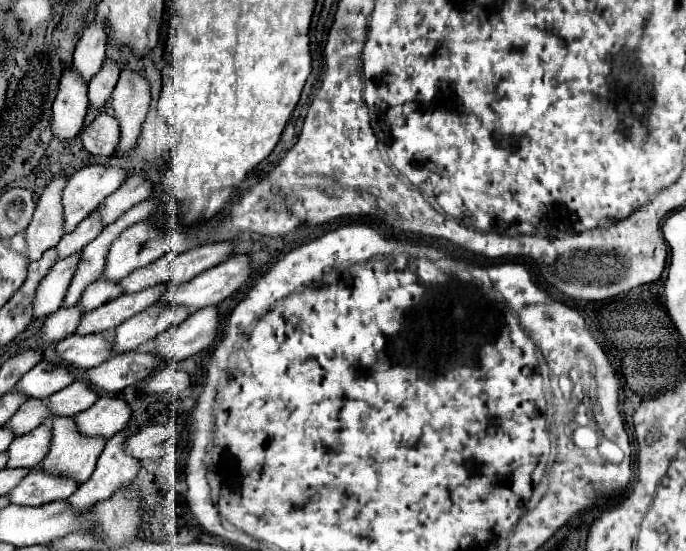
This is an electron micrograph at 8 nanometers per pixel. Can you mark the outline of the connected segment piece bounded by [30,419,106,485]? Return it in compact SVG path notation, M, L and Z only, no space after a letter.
M52 419L50 449L48 449L46 457L36 467L32 467L30 471L42 469L50 475L66 477L66 479L72 479L74 483L82 485L84 481L90 479L90 475L96 467L98 455L102 453L102 447L106 445L106 439L82 439L82 435L74 435L74 427L70 427L70 423L74 423L74 421L72 419Z

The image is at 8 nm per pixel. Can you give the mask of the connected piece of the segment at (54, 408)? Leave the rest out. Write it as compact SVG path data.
M72 383L70 387L58 391L58 395L50 395L46 405L52 417L74 417L82 409L88 409L96 399L98 395L86 387L86 383Z

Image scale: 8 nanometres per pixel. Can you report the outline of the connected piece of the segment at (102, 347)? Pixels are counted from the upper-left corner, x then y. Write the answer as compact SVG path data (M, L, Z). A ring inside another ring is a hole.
M70 335L70 339L64 339L56 345L56 355L60 359L60 365L76 367L76 369L92 369L104 363L110 355L110 343L106 343L104 335Z

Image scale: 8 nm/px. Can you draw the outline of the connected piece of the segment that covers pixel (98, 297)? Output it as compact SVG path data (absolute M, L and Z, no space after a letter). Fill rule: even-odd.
M98 279L90 287L86 287L86 291L80 297L78 307L82 313L88 313L88 311L94 311L96 307L116 299L118 295L122 295L122 291L118 291L118 283L106 283L104 279Z

